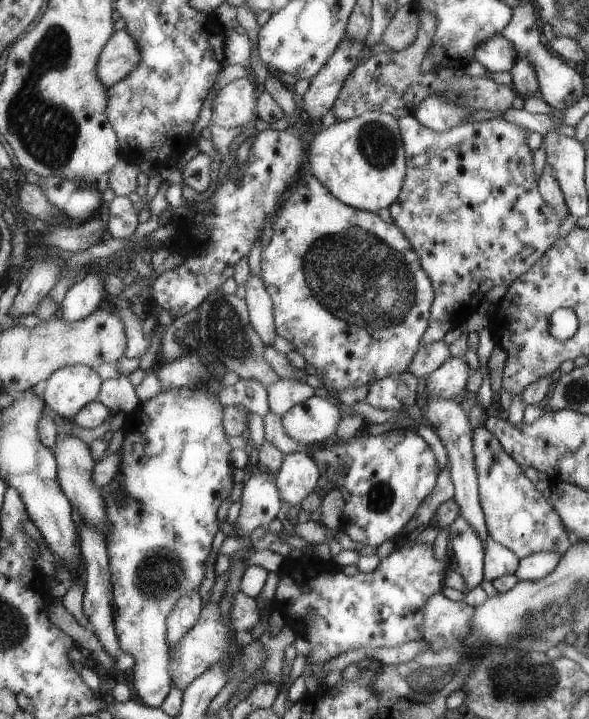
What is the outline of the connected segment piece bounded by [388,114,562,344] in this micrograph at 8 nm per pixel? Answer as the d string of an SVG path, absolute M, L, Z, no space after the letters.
M411 114L403 115L399 118L399 129L402 144L404 145L404 155L407 157L407 170L405 171L404 184L401 187L400 194L396 202L389 206L388 210L392 223L398 229L402 230L405 238L416 252L421 268L424 269L425 274L429 277L433 289L434 295L430 306L428 325L420 338L423 344L427 344L433 341L441 341L441 336L447 330L457 328L461 324L461 320L465 320L467 316L471 316L475 312L475 308L479 306L479 302L483 300L485 292L491 286L503 286L503 288L507 288L517 278L523 275L524 272L527 272L529 268L533 267L540 256L556 242L557 230L559 230L562 218L558 218L558 214L555 214L553 209L548 204L545 204L541 193L537 192L537 182L535 182L533 166L531 166L531 150L525 144L527 130L523 130L523 127L509 123L503 117L496 117L479 122L463 122L446 131L432 131L425 128L425 125L422 125Z

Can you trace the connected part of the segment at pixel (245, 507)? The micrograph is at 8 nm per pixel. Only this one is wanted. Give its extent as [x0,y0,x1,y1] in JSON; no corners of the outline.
[232,468,283,537]

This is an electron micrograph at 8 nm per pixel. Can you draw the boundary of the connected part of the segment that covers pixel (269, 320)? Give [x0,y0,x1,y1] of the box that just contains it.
[244,274,275,346]

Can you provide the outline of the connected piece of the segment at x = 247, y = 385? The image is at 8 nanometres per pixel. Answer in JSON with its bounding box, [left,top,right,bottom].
[217,379,269,417]

